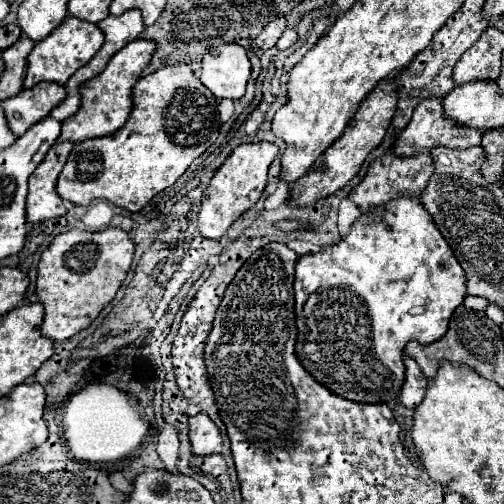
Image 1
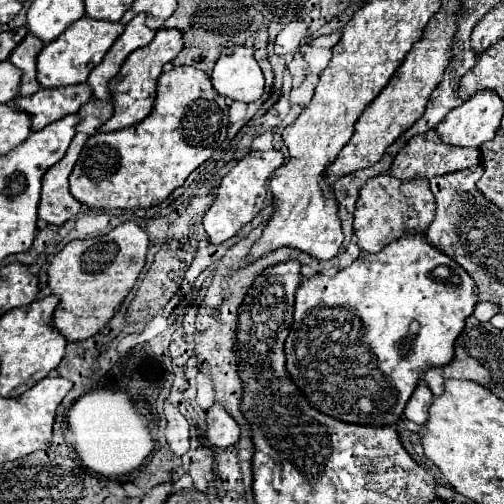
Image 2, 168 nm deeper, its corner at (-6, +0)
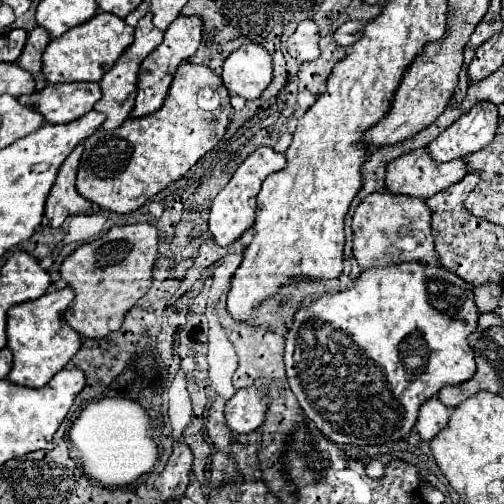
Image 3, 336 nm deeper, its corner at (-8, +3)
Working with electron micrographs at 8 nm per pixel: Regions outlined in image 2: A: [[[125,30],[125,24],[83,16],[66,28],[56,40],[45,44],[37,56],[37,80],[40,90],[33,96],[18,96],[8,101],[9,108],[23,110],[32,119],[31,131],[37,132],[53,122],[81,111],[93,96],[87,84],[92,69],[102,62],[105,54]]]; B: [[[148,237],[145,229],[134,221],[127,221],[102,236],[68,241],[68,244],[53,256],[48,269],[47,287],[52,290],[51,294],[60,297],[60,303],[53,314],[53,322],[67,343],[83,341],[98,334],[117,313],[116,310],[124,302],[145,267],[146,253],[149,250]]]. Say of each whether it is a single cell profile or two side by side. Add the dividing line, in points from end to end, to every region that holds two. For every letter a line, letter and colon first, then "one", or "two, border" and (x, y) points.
A: two, border (86, 83), (63, 85), (41, 87)
B: one

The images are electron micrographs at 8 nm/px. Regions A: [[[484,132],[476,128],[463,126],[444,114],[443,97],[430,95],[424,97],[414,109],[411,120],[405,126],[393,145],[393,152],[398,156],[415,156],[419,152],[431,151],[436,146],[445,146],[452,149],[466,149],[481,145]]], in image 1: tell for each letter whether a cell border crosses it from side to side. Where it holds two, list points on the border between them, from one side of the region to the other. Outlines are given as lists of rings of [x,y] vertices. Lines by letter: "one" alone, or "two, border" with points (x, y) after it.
A: one

